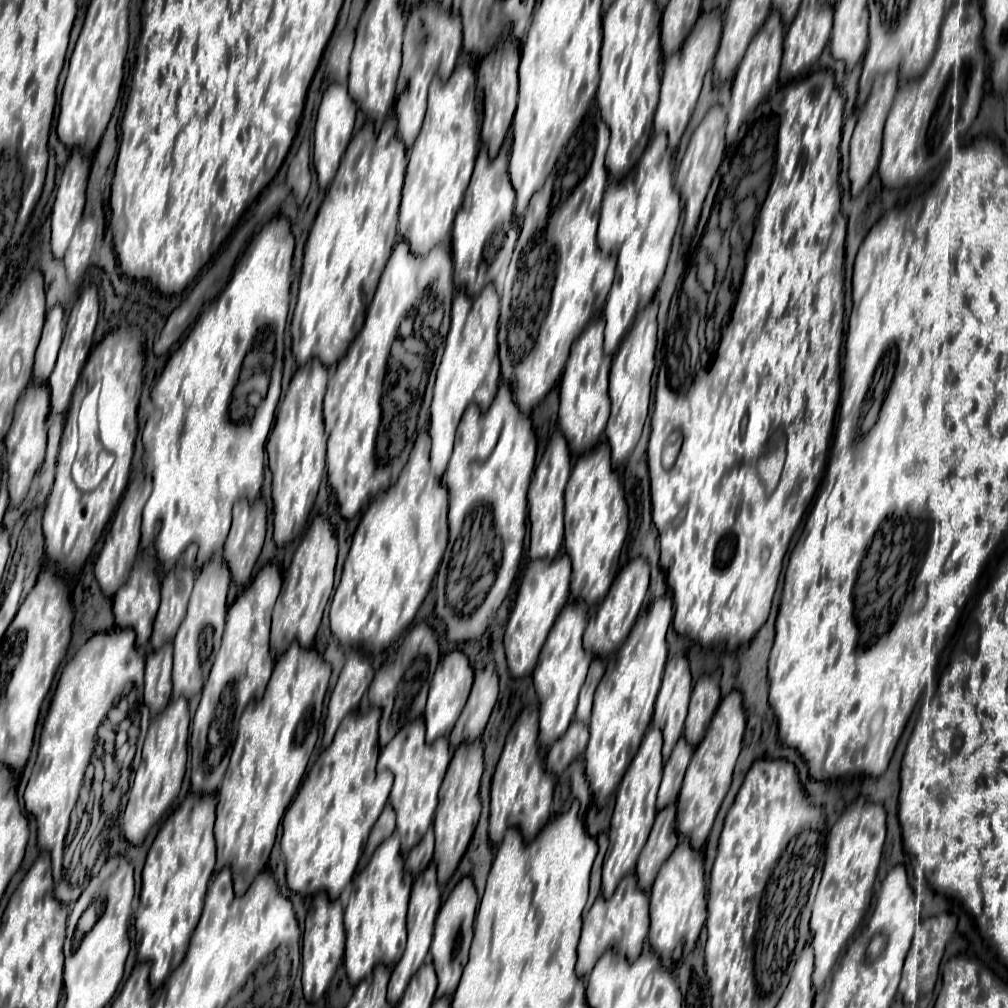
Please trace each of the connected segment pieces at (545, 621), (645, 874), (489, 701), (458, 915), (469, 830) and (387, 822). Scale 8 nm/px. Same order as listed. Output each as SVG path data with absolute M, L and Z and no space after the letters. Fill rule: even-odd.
M559 552L559 560L555 560L555 564L543 564L543 560L539 560L539 564L535 564L535 560L531 560L527 564L519 590L517 590L517 596L515 596L515 604L509 614L505 636L503 636L505 656L507 656L507 666L509 666L511 676L521 678L521 676L533 672L539 650L541 650L559 610L569 600L569 584L571 584L569 580L571 580L571 562L567 560L565 552Z
M671 804L671 808L663 808L663 812L657 812L647 844L643 846L643 852L639 854L635 872L639 878L639 886L643 890L651 888L659 866L665 862L665 858L673 852L677 844L675 812L677 812L677 804Z
M487 660L487 664L483 668L475 670L471 696L467 698L467 704L451 732L453 750L463 740L481 738L495 700L497 700L497 672L495 672L495 662Z
M463 876L455 884L455 888L449 892L447 900L443 902L443 906L439 910L439 916L437 916L437 922L435 922L435 936L433 936L433 944L431 944L431 956L433 956L435 972L437 972L437 978L439 978L435 998L453 996L453 992L459 984L461 970L467 962L467 950L469 950L471 936L473 936L473 920L475 920L477 902L479 902L479 896L475 892L471 876Z
M483 740L475 744L475 748L459 748L459 752L453 754L451 764L445 772L441 790L439 790L439 804L435 810L433 830L435 830L435 864L441 886L449 880L453 870L457 868L471 836L479 820L481 812L481 800L479 800L479 780L483 774Z
M391 802L385 804L379 820L375 822L373 830L371 830L371 836L367 840L367 846L365 846L365 854L363 854L363 860L367 860L371 856L371 852L395 830L395 810L391 808Z

